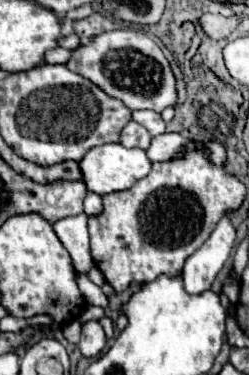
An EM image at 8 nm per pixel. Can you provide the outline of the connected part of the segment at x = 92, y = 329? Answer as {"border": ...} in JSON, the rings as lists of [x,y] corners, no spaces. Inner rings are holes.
{"border":[[[97,320],[85,322],[83,324],[83,334],[81,334],[81,342],[79,342],[79,350],[85,358],[95,358],[107,344],[105,332],[101,328],[101,324]]]}

